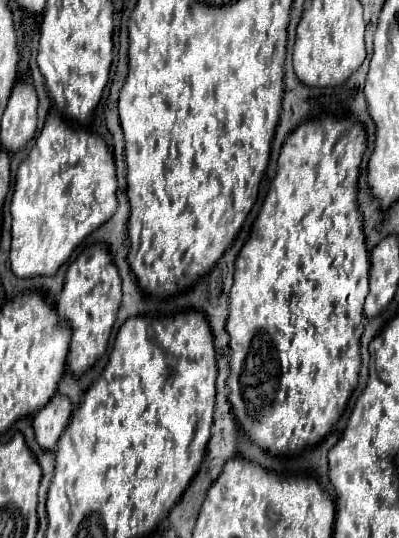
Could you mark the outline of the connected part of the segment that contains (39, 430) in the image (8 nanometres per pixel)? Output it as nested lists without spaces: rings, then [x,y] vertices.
[[[55,394],[47,406],[43,406],[33,418],[33,430],[37,444],[47,450],[55,450],[55,444],[65,430],[71,416],[71,402],[63,394]]]

